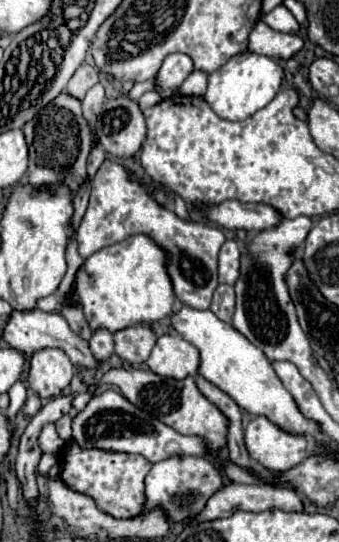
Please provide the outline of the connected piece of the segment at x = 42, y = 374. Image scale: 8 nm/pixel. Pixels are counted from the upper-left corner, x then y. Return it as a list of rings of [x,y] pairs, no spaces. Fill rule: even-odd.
[[[43,349],[31,355],[29,363],[29,387],[41,397],[59,397],[65,387],[69,387],[75,375],[73,363],[67,359],[65,351]]]

